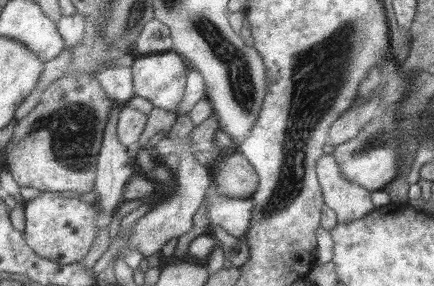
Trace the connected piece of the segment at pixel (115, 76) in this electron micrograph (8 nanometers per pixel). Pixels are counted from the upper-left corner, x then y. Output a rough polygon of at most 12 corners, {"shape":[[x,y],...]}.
{"shape":[[132,66],[101,68],[95,78],[122,105],[135,97]]}

